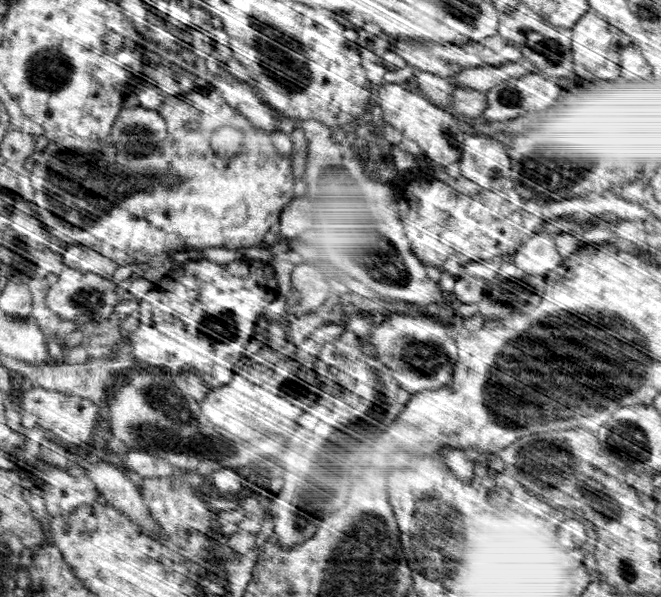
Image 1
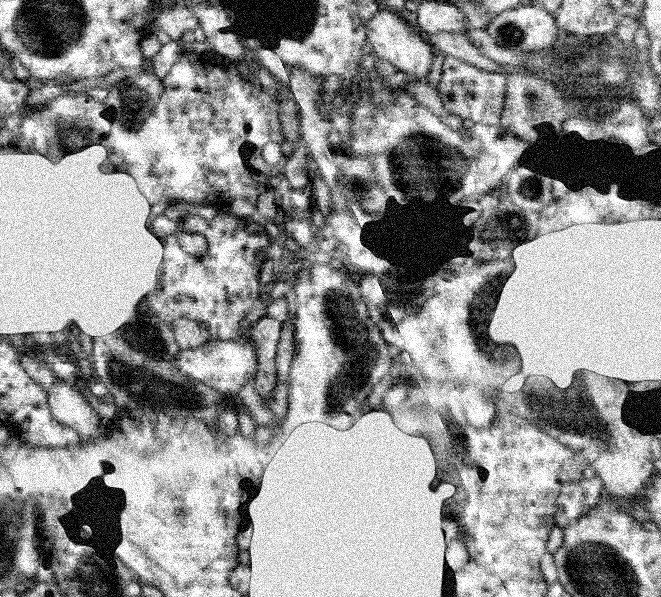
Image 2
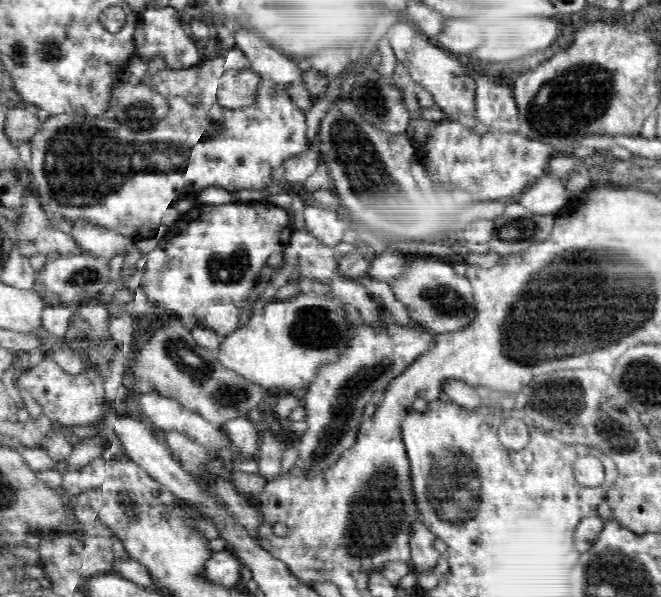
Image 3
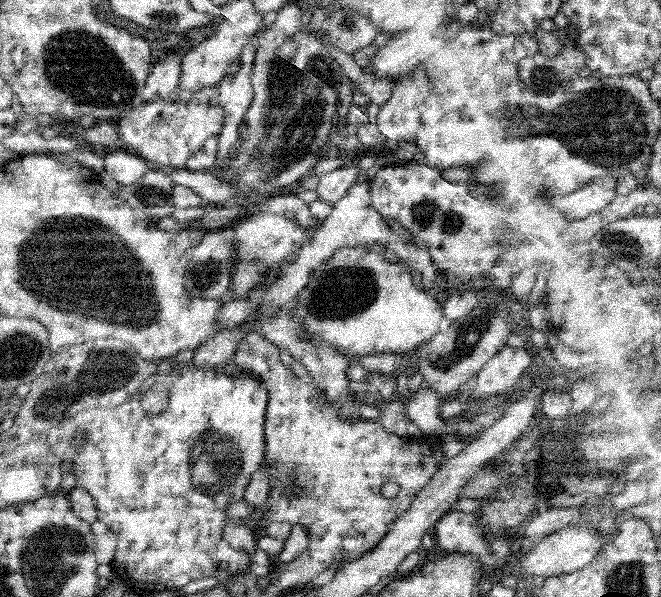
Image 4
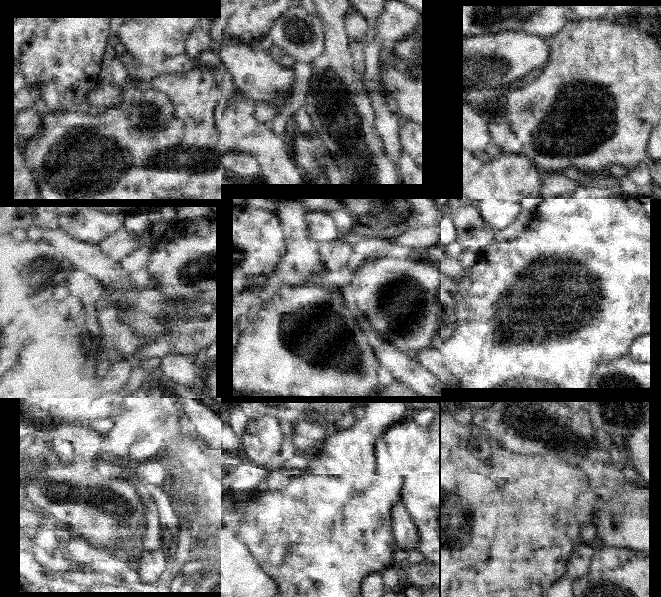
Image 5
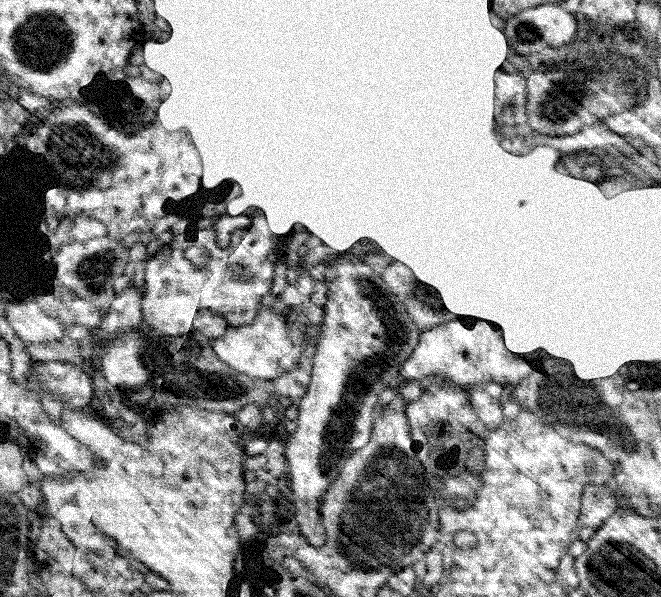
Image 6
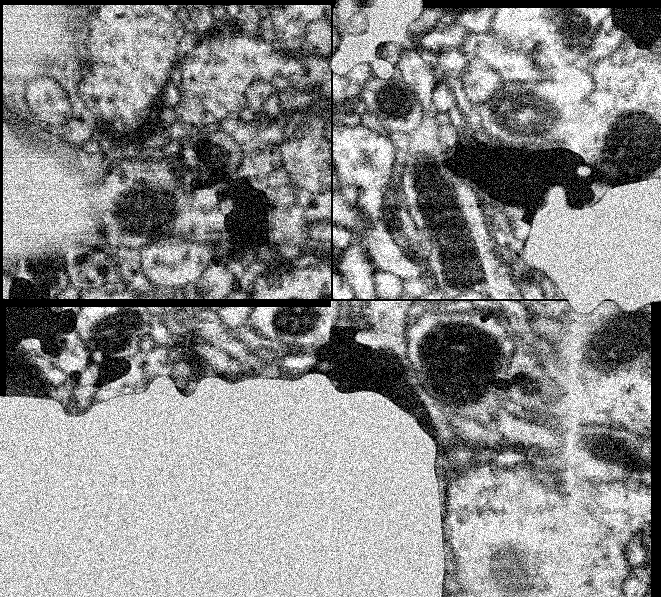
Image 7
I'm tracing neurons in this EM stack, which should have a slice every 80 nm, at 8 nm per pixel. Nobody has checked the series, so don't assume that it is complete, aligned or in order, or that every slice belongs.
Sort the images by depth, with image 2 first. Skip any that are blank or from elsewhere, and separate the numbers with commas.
2, 6, 1, 3, 4, 5, 7

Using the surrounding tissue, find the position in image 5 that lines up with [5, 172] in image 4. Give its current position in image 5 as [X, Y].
[624, 201]

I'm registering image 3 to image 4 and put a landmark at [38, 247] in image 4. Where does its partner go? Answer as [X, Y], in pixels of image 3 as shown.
[627, 281]

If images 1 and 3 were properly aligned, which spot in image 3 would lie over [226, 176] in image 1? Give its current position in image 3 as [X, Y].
[235, 118]

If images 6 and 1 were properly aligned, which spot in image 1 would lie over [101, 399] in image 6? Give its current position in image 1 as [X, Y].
[99, 426]

